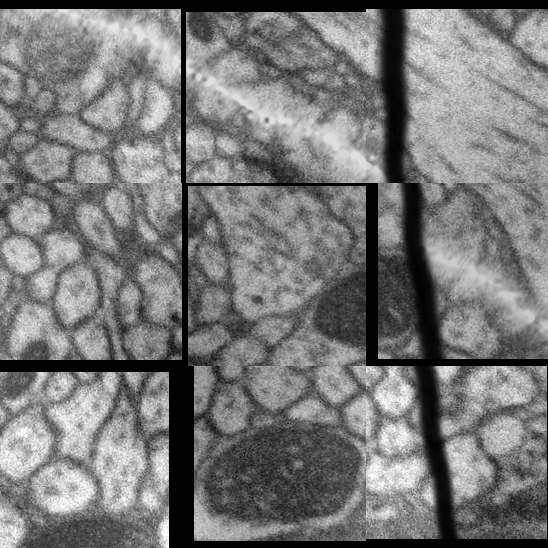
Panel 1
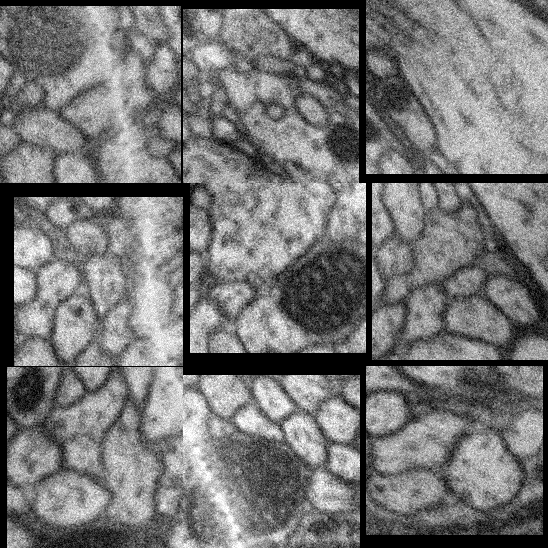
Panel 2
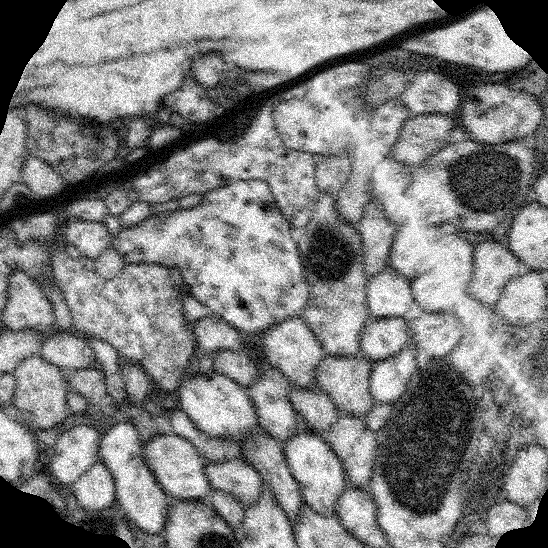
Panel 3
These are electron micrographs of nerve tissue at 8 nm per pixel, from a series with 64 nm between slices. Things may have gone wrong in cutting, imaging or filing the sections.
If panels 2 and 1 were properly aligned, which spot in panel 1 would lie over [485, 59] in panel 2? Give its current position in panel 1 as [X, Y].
[449, 85]

